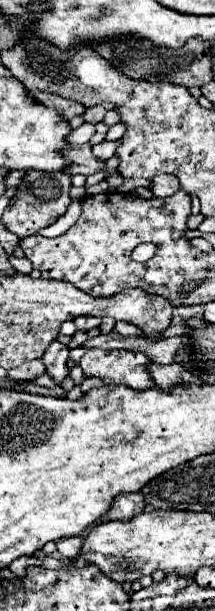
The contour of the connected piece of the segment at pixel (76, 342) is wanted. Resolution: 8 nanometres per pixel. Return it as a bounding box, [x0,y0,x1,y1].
[67,329,99,349]

